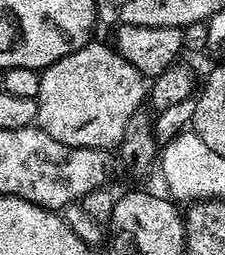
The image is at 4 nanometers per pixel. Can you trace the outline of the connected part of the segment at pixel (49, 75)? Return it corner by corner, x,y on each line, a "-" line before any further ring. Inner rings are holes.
90,40
86,46
79,48
74,54
55,60
55,64
46,66
40,71
39,92
37,93
36,125
47,136
59,140
59,144
78,146
79,148
95,148
96,150
112,151
120,147
123,132
127,128
127,120
142,109
147,98
147,79
112,45
104,46
98,40

